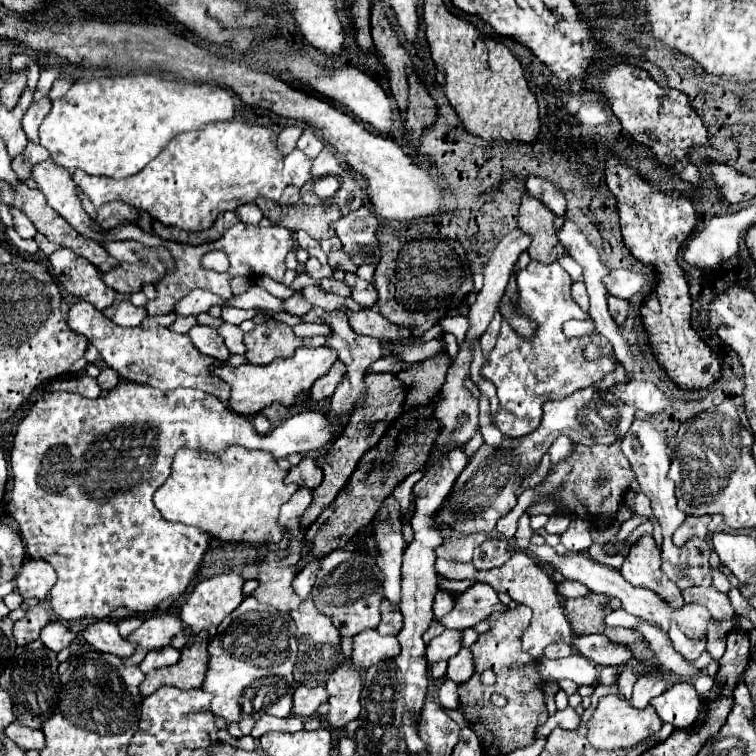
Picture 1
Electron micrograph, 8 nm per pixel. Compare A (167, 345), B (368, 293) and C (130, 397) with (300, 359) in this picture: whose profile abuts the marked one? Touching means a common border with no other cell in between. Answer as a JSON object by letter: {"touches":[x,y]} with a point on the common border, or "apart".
{"A":{"touches":[219,379]},"B":"apart","C":{"touches":[235,412]}}

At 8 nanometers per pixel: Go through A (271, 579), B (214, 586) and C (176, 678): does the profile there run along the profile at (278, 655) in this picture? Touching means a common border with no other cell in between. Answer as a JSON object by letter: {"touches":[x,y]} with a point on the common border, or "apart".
{"A":{"touches":[268,604]},"B":{"touches":[225,616]},"C":{"touches":[208,662]}}

